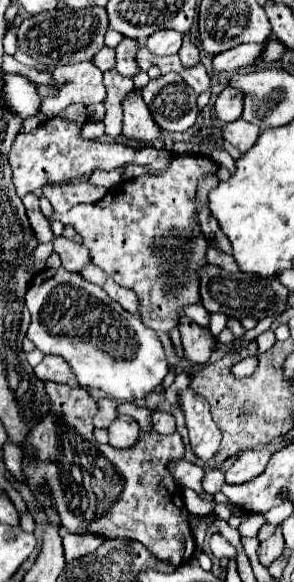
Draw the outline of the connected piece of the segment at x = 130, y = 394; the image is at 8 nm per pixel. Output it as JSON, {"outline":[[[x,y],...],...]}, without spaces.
{"outline":[[[45,268],[37,272],[31,288],[27,290],[25,304],[31,312],[27,338],[33,340],[33,344],[43,354],[63,356],[73,368],[79,386],[83,388],[99,388],[109,398],[115,398],[119,402],[137,402],[147,398],[147,394],[161,384],[169,370],[159,336],[151,332],[151,328],[147,328],[137,314],[127,312],[119,302],[111,300],[103,288],[83,280],[83,276],[75,272],[67,272],[65,268]]]}

